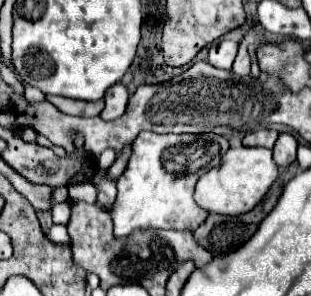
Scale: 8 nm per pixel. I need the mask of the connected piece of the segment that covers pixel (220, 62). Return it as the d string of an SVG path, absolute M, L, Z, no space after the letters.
M217 41L217 43L211 43L209 47L209 63L213 67L219 67L219 69L231 69L233 61L235 61L235 55L237 55L237 43L235 41Z

